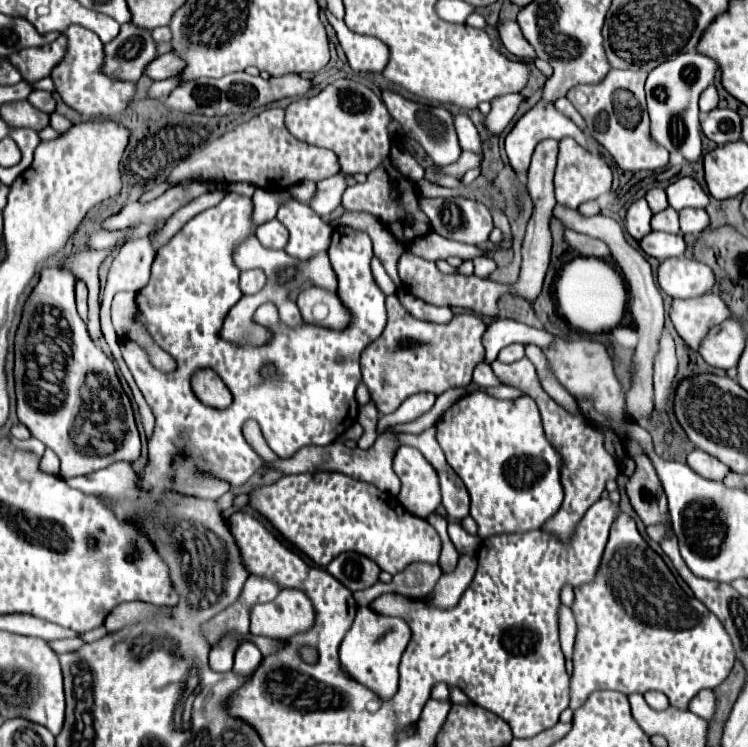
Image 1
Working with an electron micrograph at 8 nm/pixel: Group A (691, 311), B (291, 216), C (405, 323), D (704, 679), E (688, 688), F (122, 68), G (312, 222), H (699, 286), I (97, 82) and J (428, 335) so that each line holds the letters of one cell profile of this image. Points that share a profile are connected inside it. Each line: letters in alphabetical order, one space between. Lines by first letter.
A
B G
C J
D E
F
H
I

